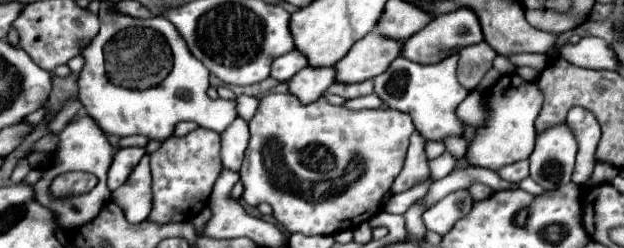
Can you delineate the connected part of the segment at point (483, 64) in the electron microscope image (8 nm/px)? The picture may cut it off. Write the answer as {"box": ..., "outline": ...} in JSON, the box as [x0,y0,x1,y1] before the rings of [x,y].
{"box":[457,42,497,90],"outline":[[[479,42],[479,44],[465,46],[463,50],[459,50],[457,76],[459,76],[461,86],[467,90],[473,90],[481,82],[485,72],[491,70],[495,56],[497,52],[487,42]]]}

